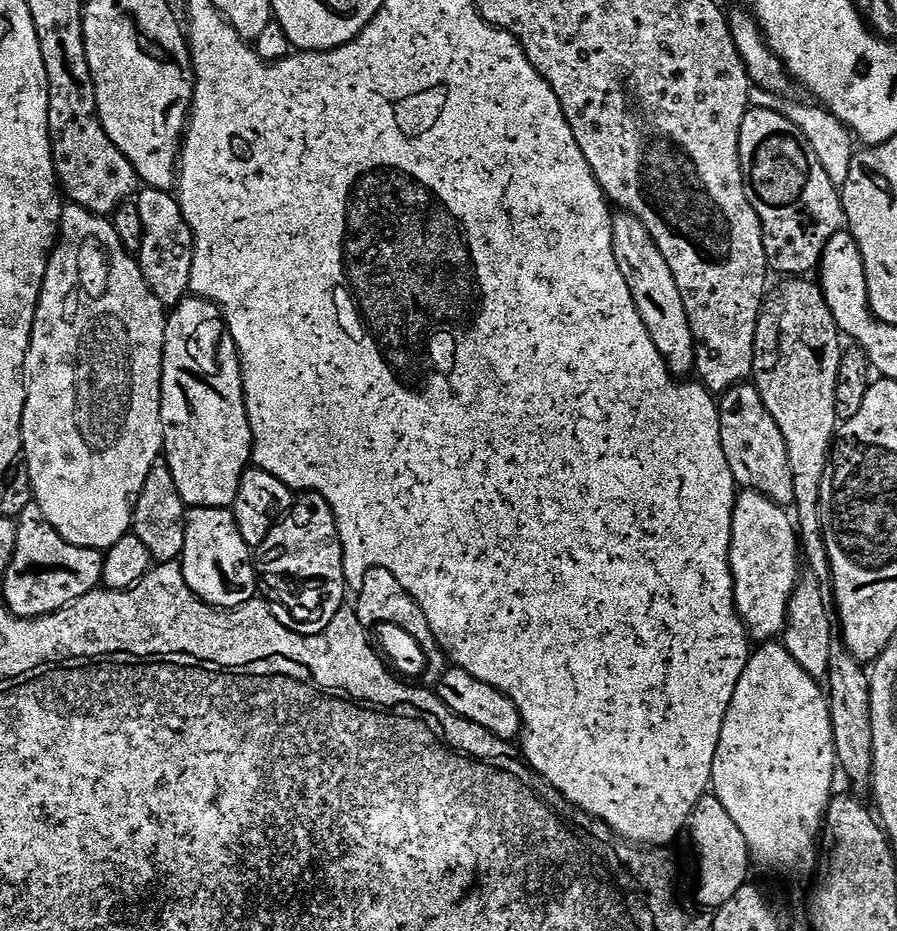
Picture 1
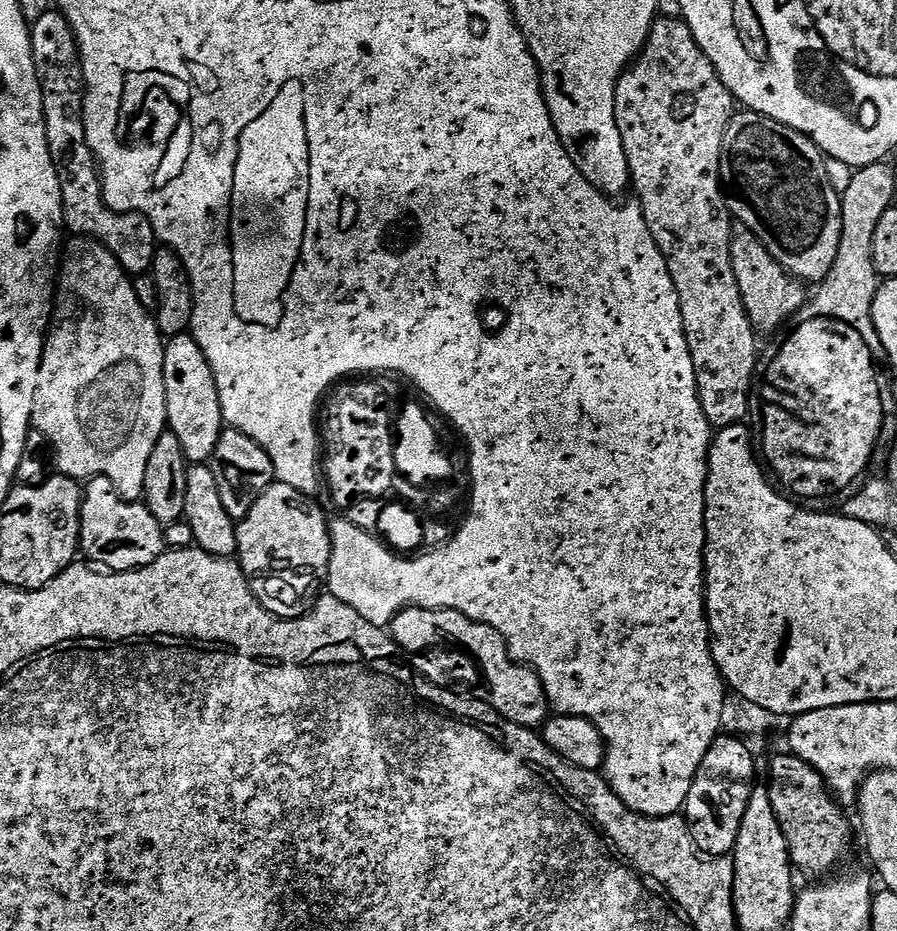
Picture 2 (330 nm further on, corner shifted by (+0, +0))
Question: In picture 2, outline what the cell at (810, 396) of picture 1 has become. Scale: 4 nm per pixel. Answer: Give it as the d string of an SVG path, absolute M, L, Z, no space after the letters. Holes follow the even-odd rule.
M738 230L733 233L731 266L748 320L759 335L772 333L803 306L806 300L803 283L789 275L752 232Z

